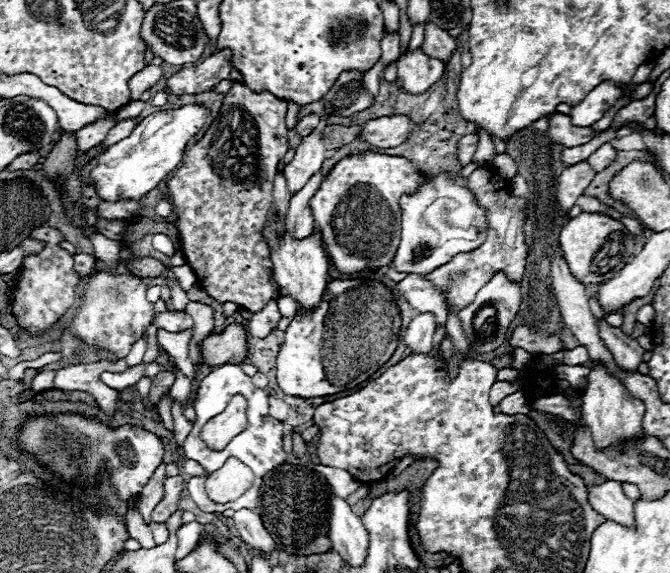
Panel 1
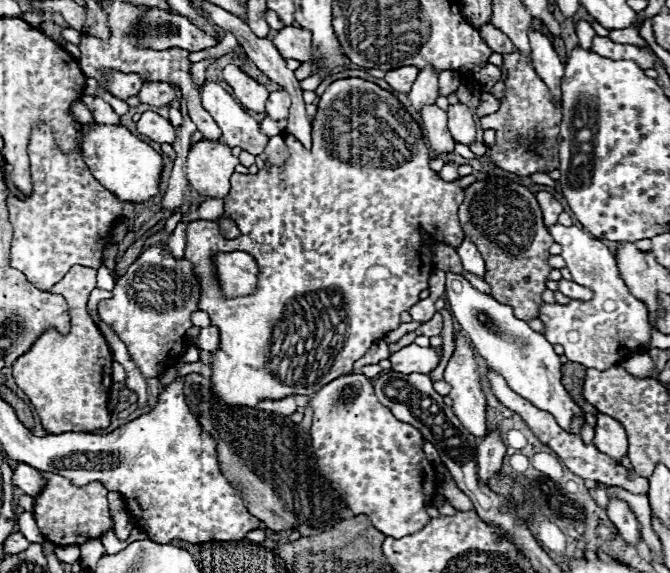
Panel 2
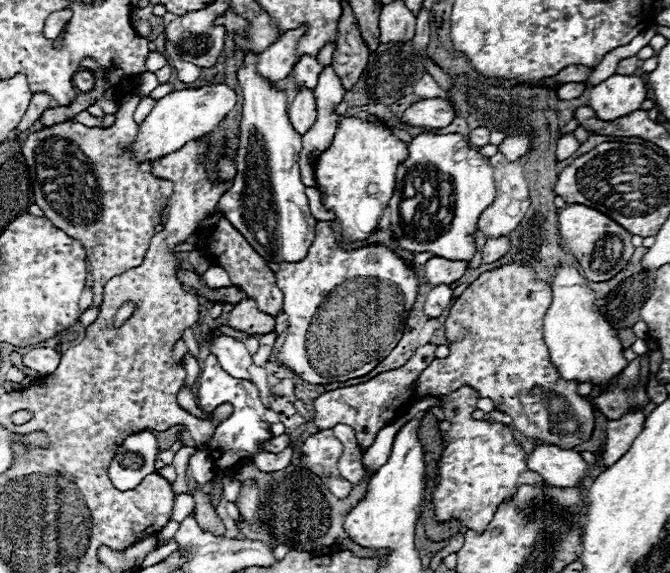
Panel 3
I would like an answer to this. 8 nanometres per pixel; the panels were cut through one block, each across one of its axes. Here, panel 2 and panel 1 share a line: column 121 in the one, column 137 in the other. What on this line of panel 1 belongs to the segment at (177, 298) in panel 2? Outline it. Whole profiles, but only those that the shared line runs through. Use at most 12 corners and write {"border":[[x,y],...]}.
{"border":[[92,274],[70,332],[124,358],[150,322],[194,324],[146,300],[138,276]]}

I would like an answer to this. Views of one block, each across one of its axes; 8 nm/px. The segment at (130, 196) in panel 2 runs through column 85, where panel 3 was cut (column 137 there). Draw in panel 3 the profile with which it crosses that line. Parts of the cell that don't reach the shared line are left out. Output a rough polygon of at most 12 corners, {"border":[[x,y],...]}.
{"border":[[226,84],[170,92],[138,126],[150,162],[214,130],[236,104]]}

